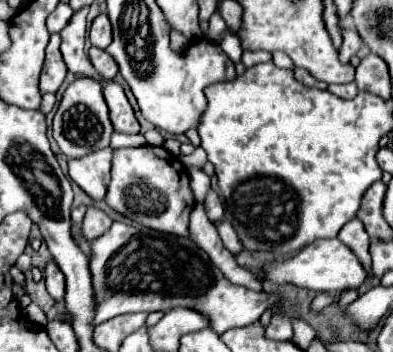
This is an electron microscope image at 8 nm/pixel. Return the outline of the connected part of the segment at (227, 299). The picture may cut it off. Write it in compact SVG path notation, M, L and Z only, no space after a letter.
M112 223L100 239L90 243L90 249L90 273L96 295L94 325L126 313L170 311L182 305L204 311L212 319L212 329L220 335L234 327L252 325L260 321L266 309L284 305L278 291L266 293L232 285L188 237Z

